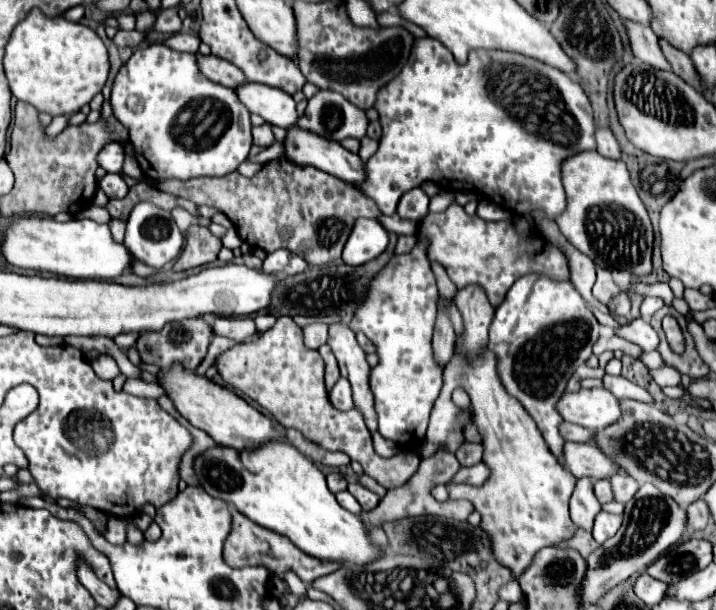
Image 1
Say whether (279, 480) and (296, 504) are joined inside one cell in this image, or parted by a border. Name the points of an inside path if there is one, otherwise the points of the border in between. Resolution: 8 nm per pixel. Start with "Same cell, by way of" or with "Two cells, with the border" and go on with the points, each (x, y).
Same cell, by way of (286, 494)

